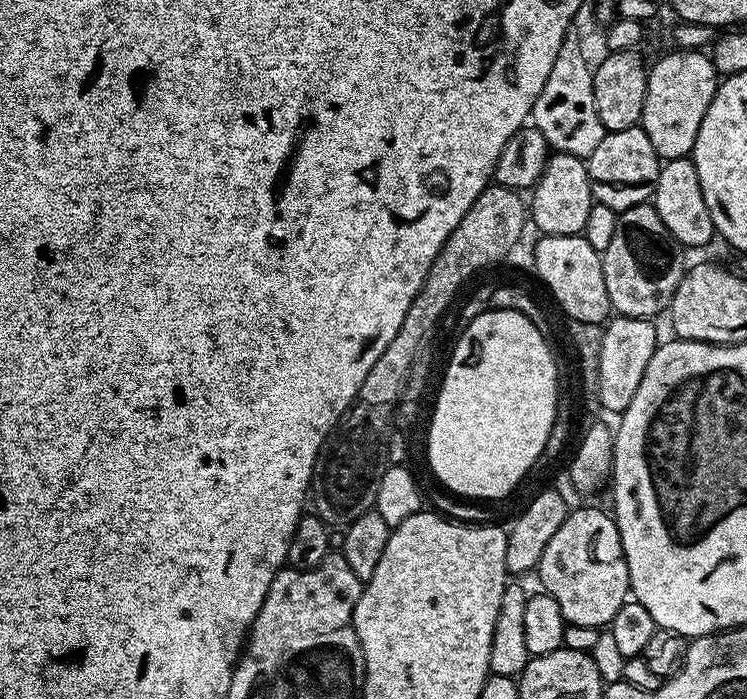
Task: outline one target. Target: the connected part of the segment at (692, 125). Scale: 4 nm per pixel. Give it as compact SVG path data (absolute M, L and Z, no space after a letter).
M672 50L669 56L648 68L646 102L640 124L661 161L691 157L698 126L702 126L702 118L706 118L706 110L710 110L717 87L716 67L712 65L711 55L704 50Z

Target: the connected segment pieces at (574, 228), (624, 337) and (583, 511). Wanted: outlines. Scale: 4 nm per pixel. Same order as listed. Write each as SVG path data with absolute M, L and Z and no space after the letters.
M553 151L536 187L530 192L530 220L536 223L537 233L545 236L581 235L593 203L587 163L573 154Z
M621 316L609 319L603 325L604 337L600 343L600 394L598 403L604 412L623 413L630 406L630 398L640 388L642 374L648 372L650 358L656 354L656 328L651 319L643 316Z
M577 507L569 511L554 538L542 550L538 565L543 591L558 602L565 621L603 629L629 599L628 563L615 519L600 508Z

